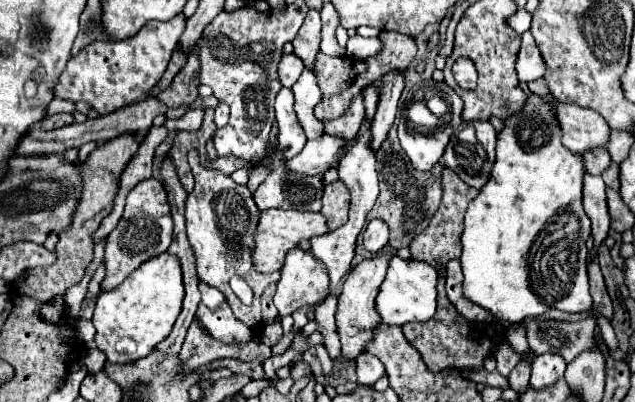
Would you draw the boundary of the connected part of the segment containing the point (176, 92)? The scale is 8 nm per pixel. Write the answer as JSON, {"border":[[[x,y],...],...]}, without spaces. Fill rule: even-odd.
{"border":[[[189,53],[185,67],[175,75],[171,85],[157,95],[157,99],[161,103],[165,103],[167,107],[179,107],[183,103],[191,105],[199,95],[199,85],[201,85],[199,83],[199,67],[201,67],[199,55]]]}

